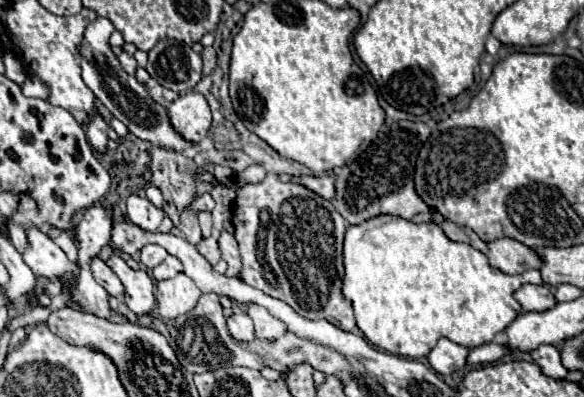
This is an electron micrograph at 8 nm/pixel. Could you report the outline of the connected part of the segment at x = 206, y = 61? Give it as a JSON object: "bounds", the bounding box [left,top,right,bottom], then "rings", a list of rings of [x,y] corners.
{"bounds":[201,47,217,77],"rings":[[[203,47],[201,57],[203,57],[203,77],[205,77],[205,75],[209,75],[215,69],[215,63],[217,63],[215,49],[213,47]]]}

